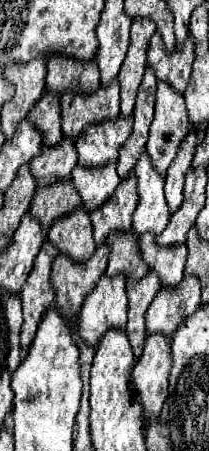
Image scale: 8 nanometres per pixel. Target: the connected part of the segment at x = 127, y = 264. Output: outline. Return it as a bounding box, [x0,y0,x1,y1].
[107,232,149,280]

